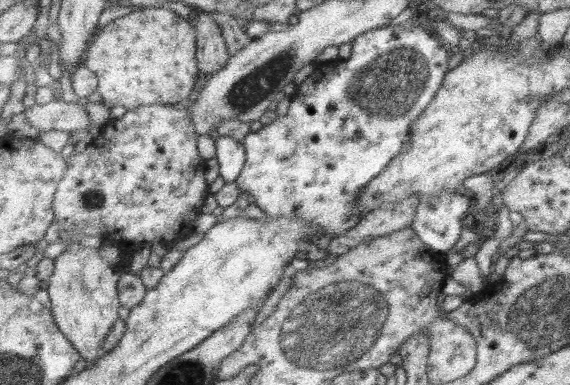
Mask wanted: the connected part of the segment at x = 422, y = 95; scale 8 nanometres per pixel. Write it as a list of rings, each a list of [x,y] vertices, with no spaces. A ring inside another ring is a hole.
[[[412,17],[400,25],[388,25],[379,29],[368,31],[360,34],[351,42],[351,55],[347,59],[337,58],[333,61],[316,64],[314,71],[310,74],[291,94],[291,102],[287,113],[283,117],[278,117],[269,124],[268,127],[258,127],[248,134],[248,138],[242,143],[247,152],[247,162],[242,170],[242,174],[237,179],[240,191],[248,193],[254,197],[256,205],[262,211],[266,212],[270,217],[286,217],[301,218],[310,224],[313,224],[317,230],[321,230],[322,234],[340,236],[346,234],[351,228],[355,228],[361,219],[361,212],[358,211],[358,197],[360,193],[364,193],[364,189],[374,181],[376,177],[383,174],[388,165],[400,155],[406,153],[410,148],[410,132],[412,132],[412,124],[418,120],[418,116],[428,108],[428,104],[434,100],[438,90],[443,90],[443,82],[447,78],[448,62],[450,62],[450,53],[453,50],[446,50],[440,46],[438,38],[430,26],[430,17],[416,17],[414,22]],[[374,156],[386,156],[384,160],[378,160]]]

